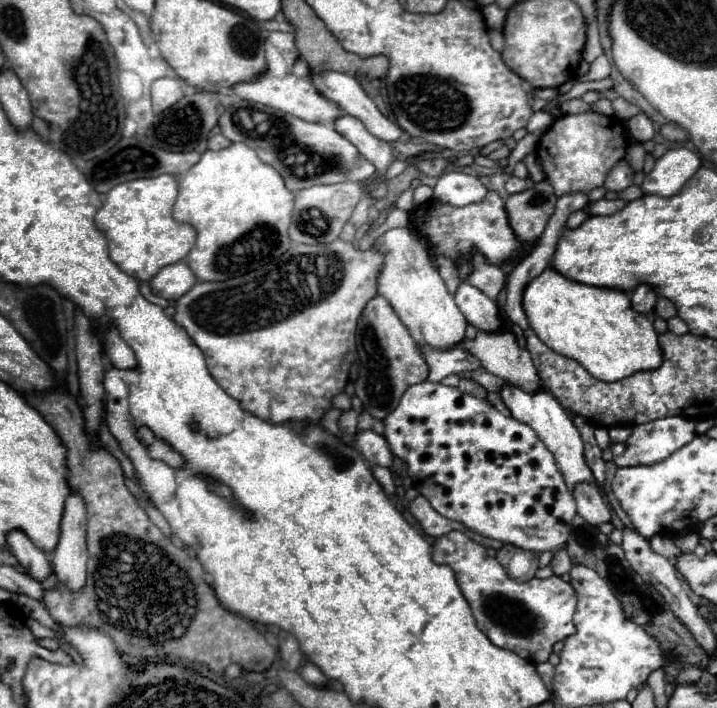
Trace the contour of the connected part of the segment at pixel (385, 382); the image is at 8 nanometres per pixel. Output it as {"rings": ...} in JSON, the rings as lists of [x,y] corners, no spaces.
{"rings":[[[375,296],[367,302],[359,316],[357,332],[357,354],[359,354],[359,376],[355,382],[355,394],[363,402],[363,408],[373,416],[383,420],[399,404],[401,394],[417,382],[427,380],[427,364],[411,338],[405,324],[399,320],[391,304],[383,296]]]}

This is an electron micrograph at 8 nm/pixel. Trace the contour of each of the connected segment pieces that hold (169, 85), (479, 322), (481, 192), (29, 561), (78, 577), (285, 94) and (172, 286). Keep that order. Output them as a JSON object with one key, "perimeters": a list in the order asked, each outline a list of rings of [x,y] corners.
{"perimeters":[[[[159,78],[151,86],[151,98],[153,112],[159,114],[183,98],[183,82],[179,78]]],[[[461,282],[455,292],[455,302],[463,316],[467,318],[467,322],[473,324],[477,330],[493,332],[503,326],[497,302],[487,298],[479,288]]],[[[447,172],[439,176],[437,186],[433,188],[433,198],[451,206],[467,206],[473,202],[481,202],[487,194],[487,188],[479,178],[463,174],[463,172]]],[[[11,530],[7,534],[7,548],[13,552],[13,556],[19,560],[19,564],[23,564],[29,570],[29,576],[35,578],[37,582],[41,582],[43,578],[47,578],[51,574],[51,562],[49,556],[37,548],[25,532],[21,530]]],[[[71,492],[65,500],[61,518],[61,538],[53,550],[51,562],[63,584],[71,590],[81,590],[85,584],[87,544],[85,544],[85,502],[79,492]]],[[[267,70],[267,72],[263,72],[263,76],[257,76],[251,82],[231,86],[231,92],[241,96],[243,100],[267,104],[269,108],[279,108],[287,114],[293,114],[293,116],[309,120],[309,122],[333,122],[335,118],[341,116],[341,110],[335,104],[331,104],[329,100],[325,100],[323,96],[319,96],[319,92],[315,90],[315,86],[309,80],[303,80],[295,74],[287,74],[283,78],[277,78],[277,76],[271,76],[271,72]]],[[[177,262],[171,266],[165,266],[153,280],[151,280],[151,290],[167,300],[177,300],[185,292],[191,290],[195,284],[195,274],[191,268],[187,268],[185,262]]]]}

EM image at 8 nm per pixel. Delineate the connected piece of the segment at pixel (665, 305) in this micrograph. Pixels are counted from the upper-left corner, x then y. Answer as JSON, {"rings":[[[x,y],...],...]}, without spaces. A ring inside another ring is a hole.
{"rings":[[[659,298],[659,300],[657,300],[657,304],[655,304],[655,312],[657,312],[663,320],[669,320],[669,318],[673,318],[673,316],[677,314],[673,302],[667,300],[667,298]]]}

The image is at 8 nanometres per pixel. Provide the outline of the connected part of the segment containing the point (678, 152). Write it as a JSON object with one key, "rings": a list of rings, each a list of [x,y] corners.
{"rings":[[[687,148],[667,150],[655,162],[655,168],[645,176],[643,194],[675,196],[681,192],[683,184],[697,172],[699,166],[701,160],[695,152]]]}

